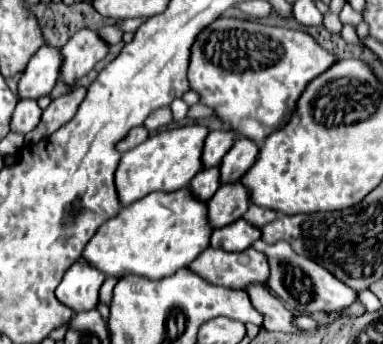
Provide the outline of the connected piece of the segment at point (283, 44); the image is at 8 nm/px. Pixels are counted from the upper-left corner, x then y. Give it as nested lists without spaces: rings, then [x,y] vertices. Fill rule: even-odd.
[[[220,17],[212,21],[210,27],[204,27],[194,39],[190,67],[188,67],[188,81],[190,81],[190,89],[200,95],[202,105],[210,107],[228,129],[260,145],[270,133],[274,133],[288,121],[292,109],[296,107],[296,97],[300,97],[304,85],[308,85],[312,77],[318,77],[334,61],[336,61],[334,55],[322,49],[304,31],[268,27],[260,23]]]

